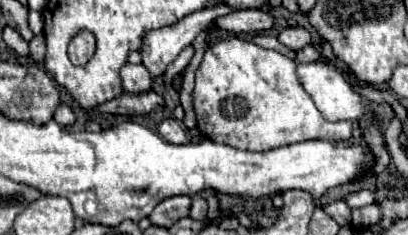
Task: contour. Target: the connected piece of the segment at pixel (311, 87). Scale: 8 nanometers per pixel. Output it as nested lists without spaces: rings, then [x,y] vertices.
[[[301,63],[297,75],[327,121],[361,121],[367,105],[345,77],[325,63]]]

